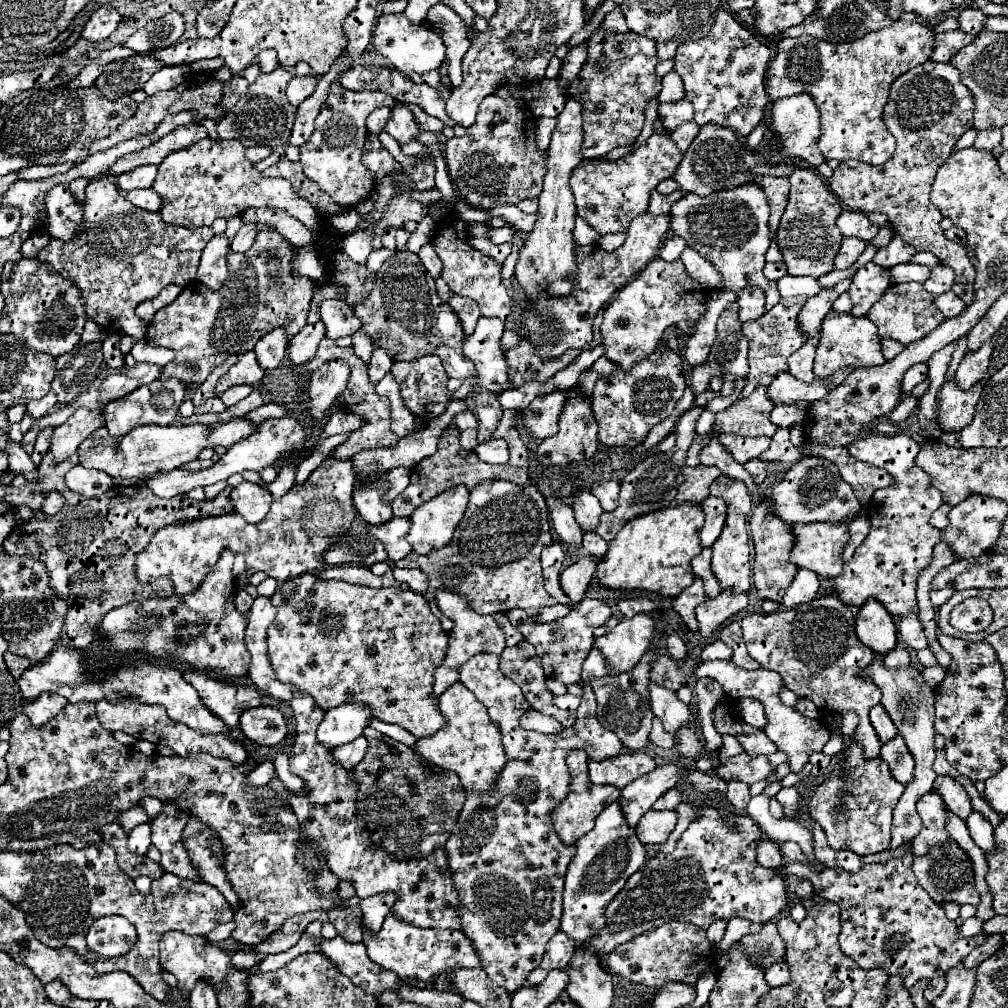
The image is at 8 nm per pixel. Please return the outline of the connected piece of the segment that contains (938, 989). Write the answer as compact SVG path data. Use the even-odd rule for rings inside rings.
M934 978L934 980L928 982L928 986L924 990L924 998L928 1002L932 1002L934 998L938 998L942 994L942 990L944 990L944 978Z

